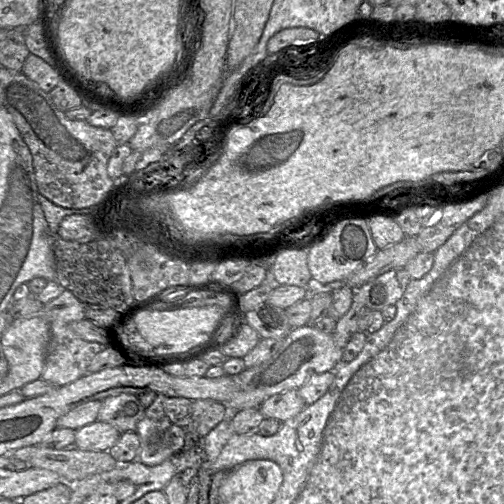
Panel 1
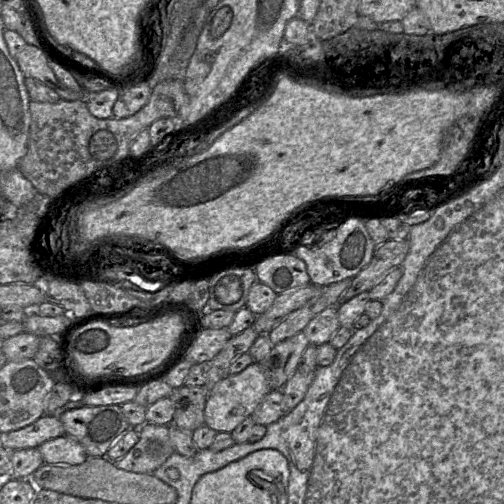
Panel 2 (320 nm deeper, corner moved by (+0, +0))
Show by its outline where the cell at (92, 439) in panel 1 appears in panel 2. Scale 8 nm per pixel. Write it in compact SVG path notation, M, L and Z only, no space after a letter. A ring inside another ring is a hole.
M66 434L44 442L38 450L46 464L78 465L88 458L85 448Z

